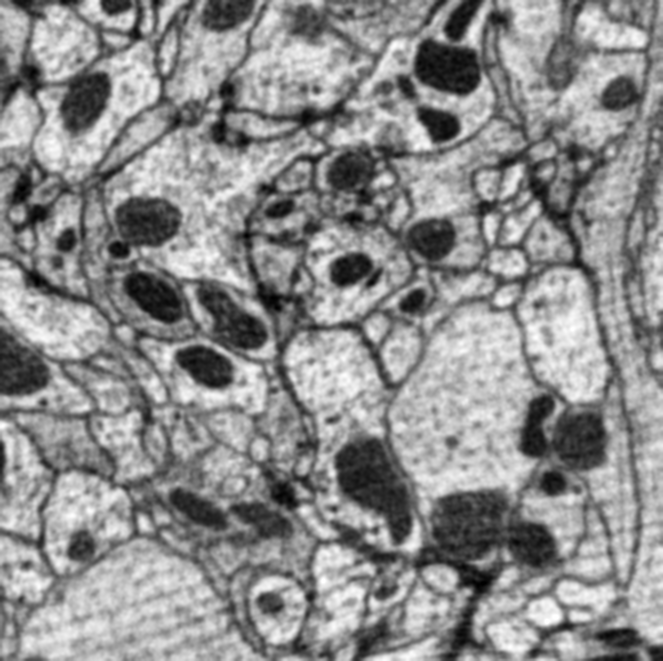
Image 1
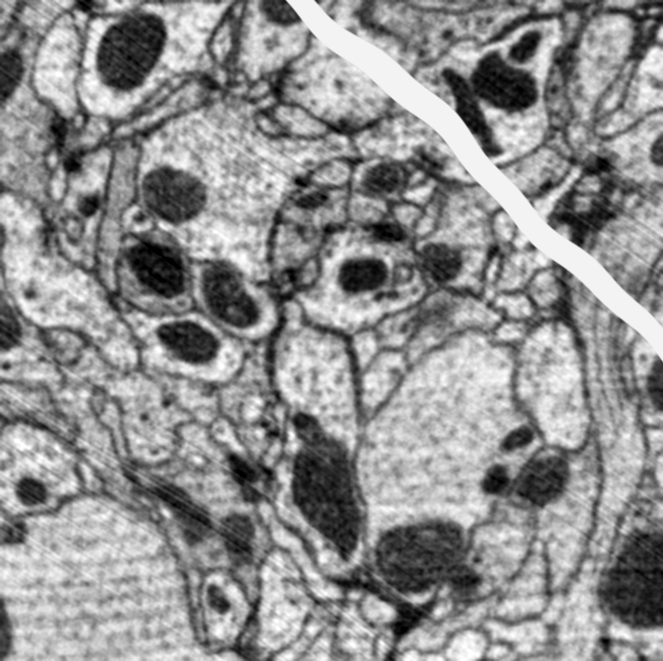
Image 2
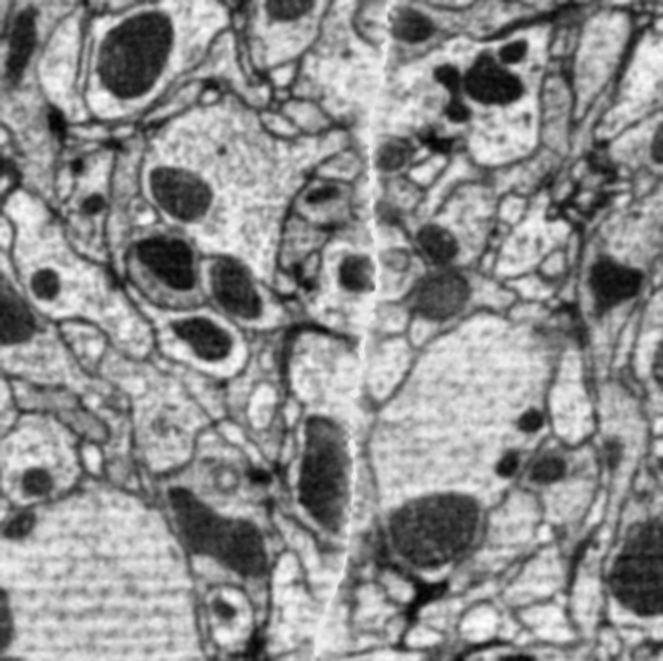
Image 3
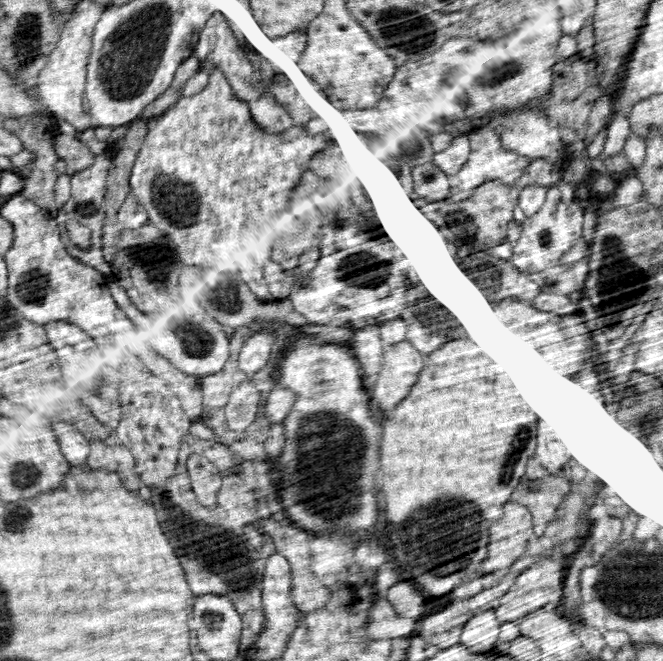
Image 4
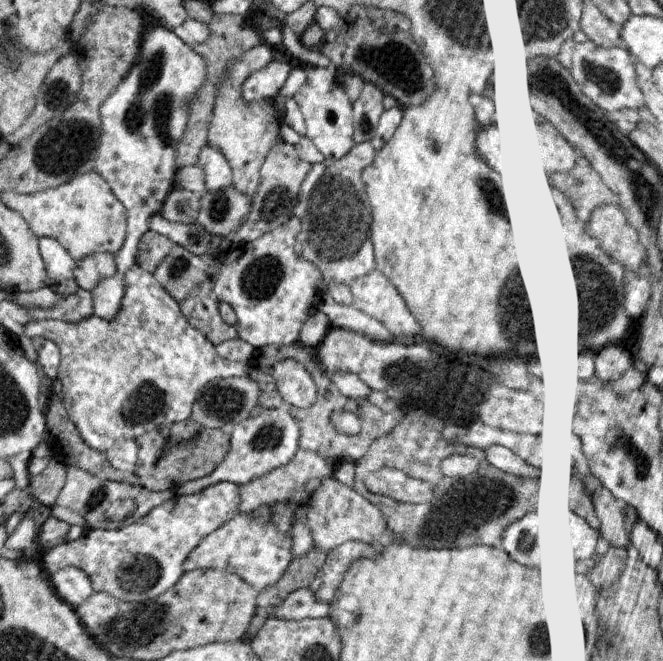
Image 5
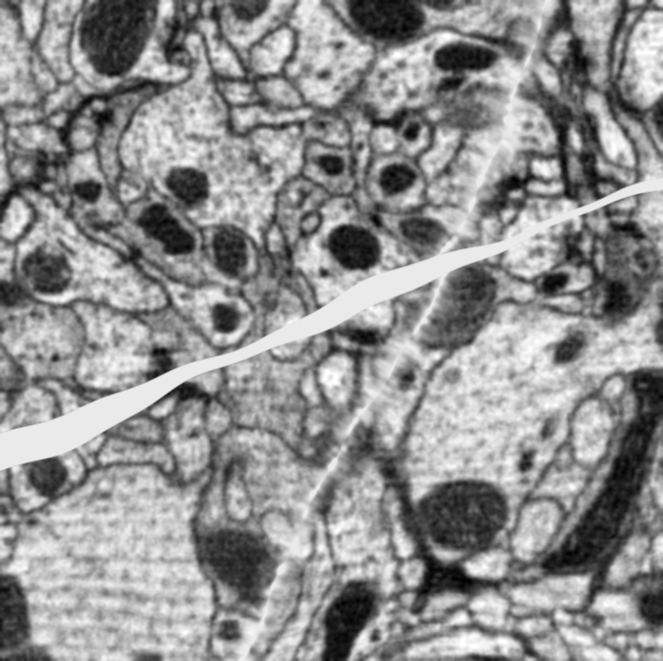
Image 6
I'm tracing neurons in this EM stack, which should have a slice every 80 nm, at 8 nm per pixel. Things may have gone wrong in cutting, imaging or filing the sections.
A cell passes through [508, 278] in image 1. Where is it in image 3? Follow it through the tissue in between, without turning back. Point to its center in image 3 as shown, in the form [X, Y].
[534, 287]

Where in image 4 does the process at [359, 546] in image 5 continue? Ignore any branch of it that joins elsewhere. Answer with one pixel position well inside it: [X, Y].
[118, 458]

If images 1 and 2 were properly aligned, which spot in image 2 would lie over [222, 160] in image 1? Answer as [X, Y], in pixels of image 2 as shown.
[261, 148]

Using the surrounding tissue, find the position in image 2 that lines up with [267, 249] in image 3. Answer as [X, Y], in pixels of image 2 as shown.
[261, 252]

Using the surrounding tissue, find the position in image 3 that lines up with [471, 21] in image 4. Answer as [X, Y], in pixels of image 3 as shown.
[468, 18]

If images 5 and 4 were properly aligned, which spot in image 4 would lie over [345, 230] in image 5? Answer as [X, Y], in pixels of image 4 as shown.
[443, 317]

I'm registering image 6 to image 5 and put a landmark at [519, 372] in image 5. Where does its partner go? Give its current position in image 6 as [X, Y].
[383, 528]

